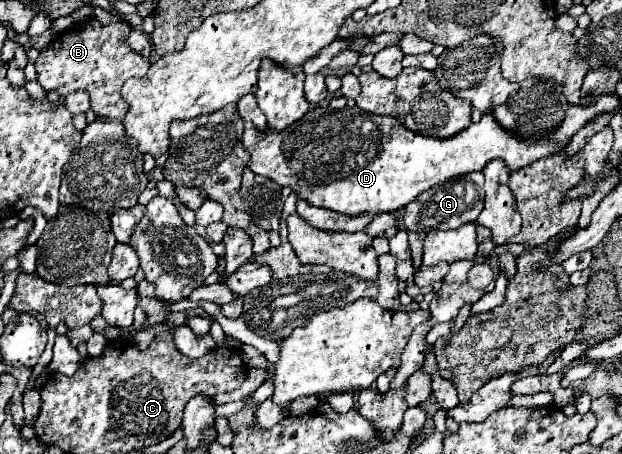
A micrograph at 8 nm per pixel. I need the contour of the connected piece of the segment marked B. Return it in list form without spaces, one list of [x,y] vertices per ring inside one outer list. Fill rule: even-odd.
[[[97,18],[77,22],[65,36],[57,36],[47,48],[41,50],[35,68],[39,84],[49,92],[57,90],[67,96],[75,90],[87,90],[91,94],[91,108],[99,120],[123,120],[129,106],[121,96],[121,88],[129,78],[145,76],[151,60],[125,44],[125,36],[131,26],[123,20],[101,24]]]

